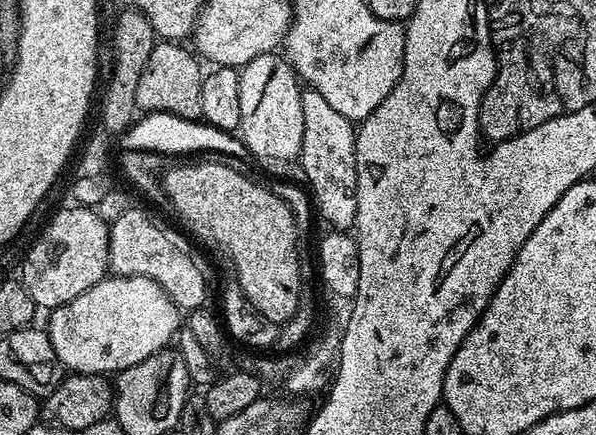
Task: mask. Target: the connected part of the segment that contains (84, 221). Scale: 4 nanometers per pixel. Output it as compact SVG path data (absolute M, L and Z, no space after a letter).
M69 206L61 210L45 226L45 231L33 242L33 247L24 251L19 265L19 280L27 288L31 300L42 311L52 312L58 306L75 300L83 292L87 292L95 284L99 284L107 276L109 270L109 228L96 209L85 206Z

